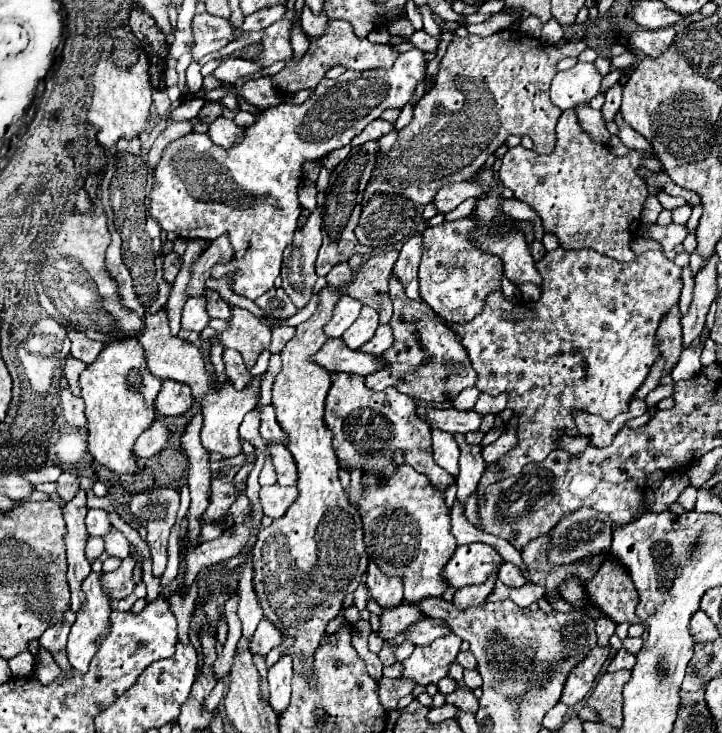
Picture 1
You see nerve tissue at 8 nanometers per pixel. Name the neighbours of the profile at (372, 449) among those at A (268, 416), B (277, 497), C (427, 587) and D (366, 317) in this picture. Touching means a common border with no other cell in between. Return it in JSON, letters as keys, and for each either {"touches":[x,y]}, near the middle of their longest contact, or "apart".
{"A":"apart","B":"apart","C":{"touches":[409,465]},"D":"apart"}

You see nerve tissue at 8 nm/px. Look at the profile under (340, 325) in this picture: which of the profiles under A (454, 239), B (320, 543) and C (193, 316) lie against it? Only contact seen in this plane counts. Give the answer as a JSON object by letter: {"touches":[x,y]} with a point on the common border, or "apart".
{"A":"apart","B":{"touches":[331,317]},"C":"apart"}

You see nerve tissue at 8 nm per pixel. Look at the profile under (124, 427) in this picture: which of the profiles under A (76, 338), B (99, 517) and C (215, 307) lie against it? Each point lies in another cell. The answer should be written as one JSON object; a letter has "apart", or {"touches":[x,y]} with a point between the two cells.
{"A":{"touches":[97,355]},"B":"apart","C":"apart"}

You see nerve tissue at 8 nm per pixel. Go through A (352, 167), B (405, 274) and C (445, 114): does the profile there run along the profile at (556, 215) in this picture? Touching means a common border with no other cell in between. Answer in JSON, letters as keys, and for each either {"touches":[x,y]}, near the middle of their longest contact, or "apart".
{"A":"apart","B":"apart","C":{"touches":[555,142]}}

